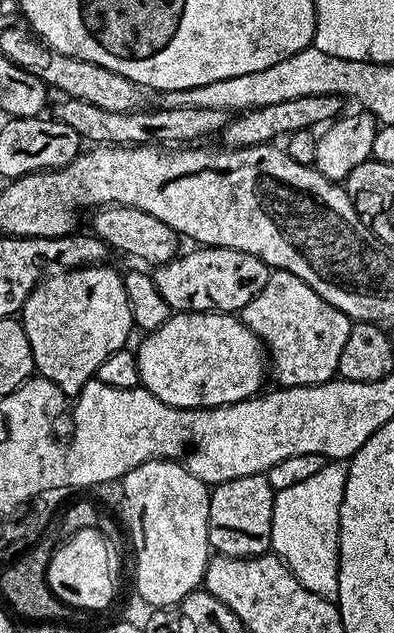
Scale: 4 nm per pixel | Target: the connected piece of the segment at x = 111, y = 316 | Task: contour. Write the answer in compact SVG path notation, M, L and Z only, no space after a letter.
M107 266L59 269L56 275L40 278L21 312L36 372L69 397L78 396L80 389L95 378L109 353L128 346L127 338L135 327L123 275Z

